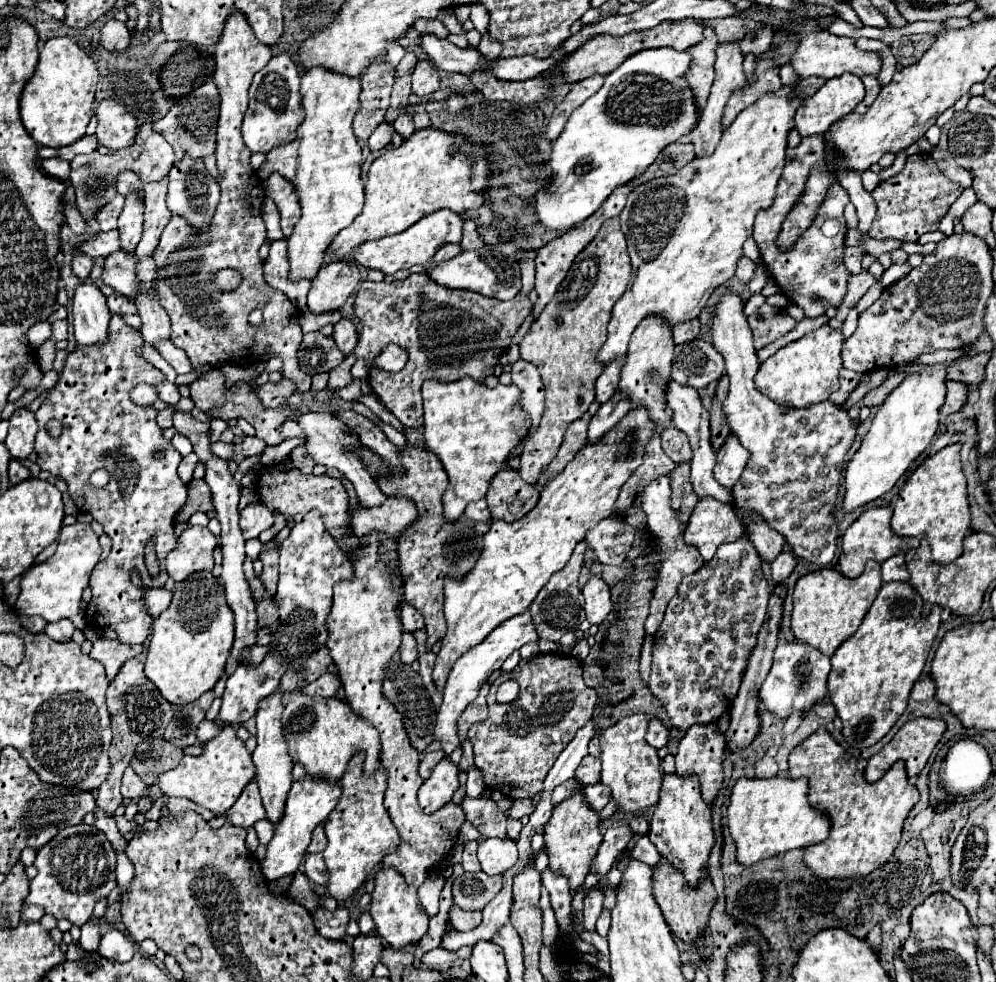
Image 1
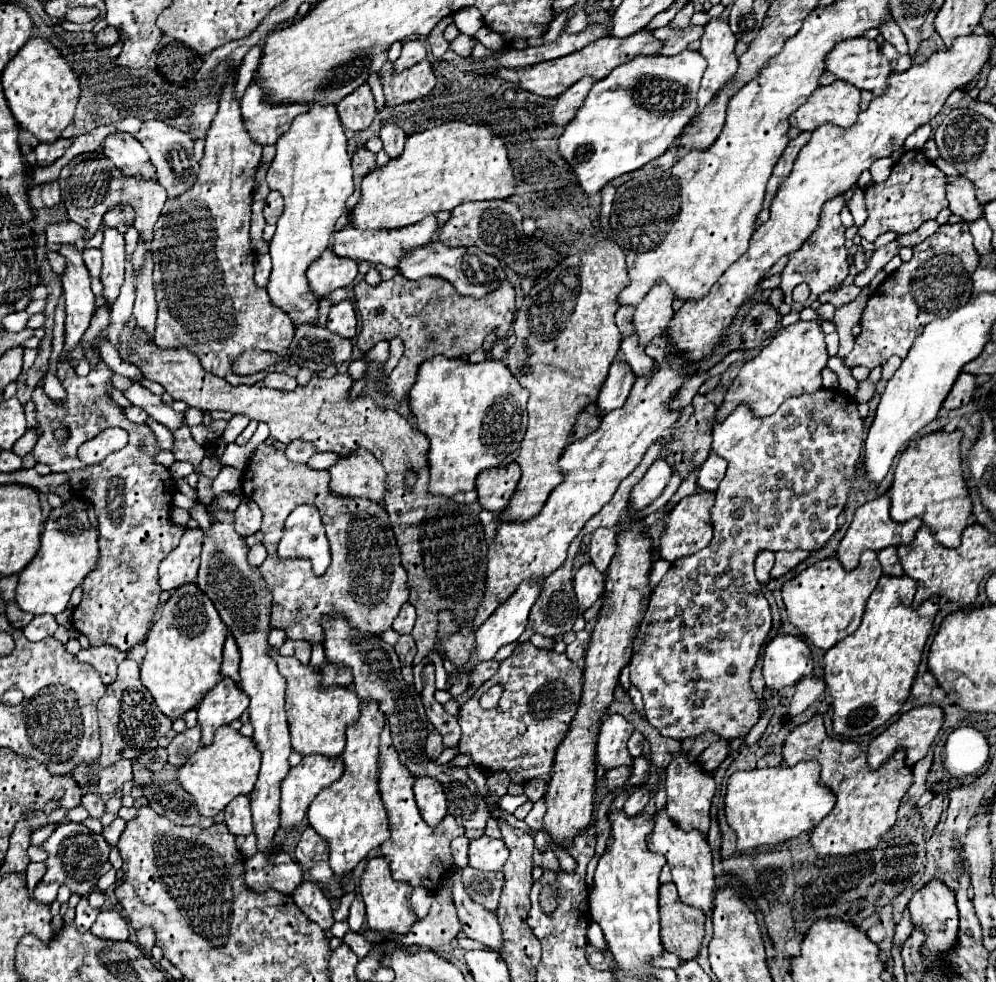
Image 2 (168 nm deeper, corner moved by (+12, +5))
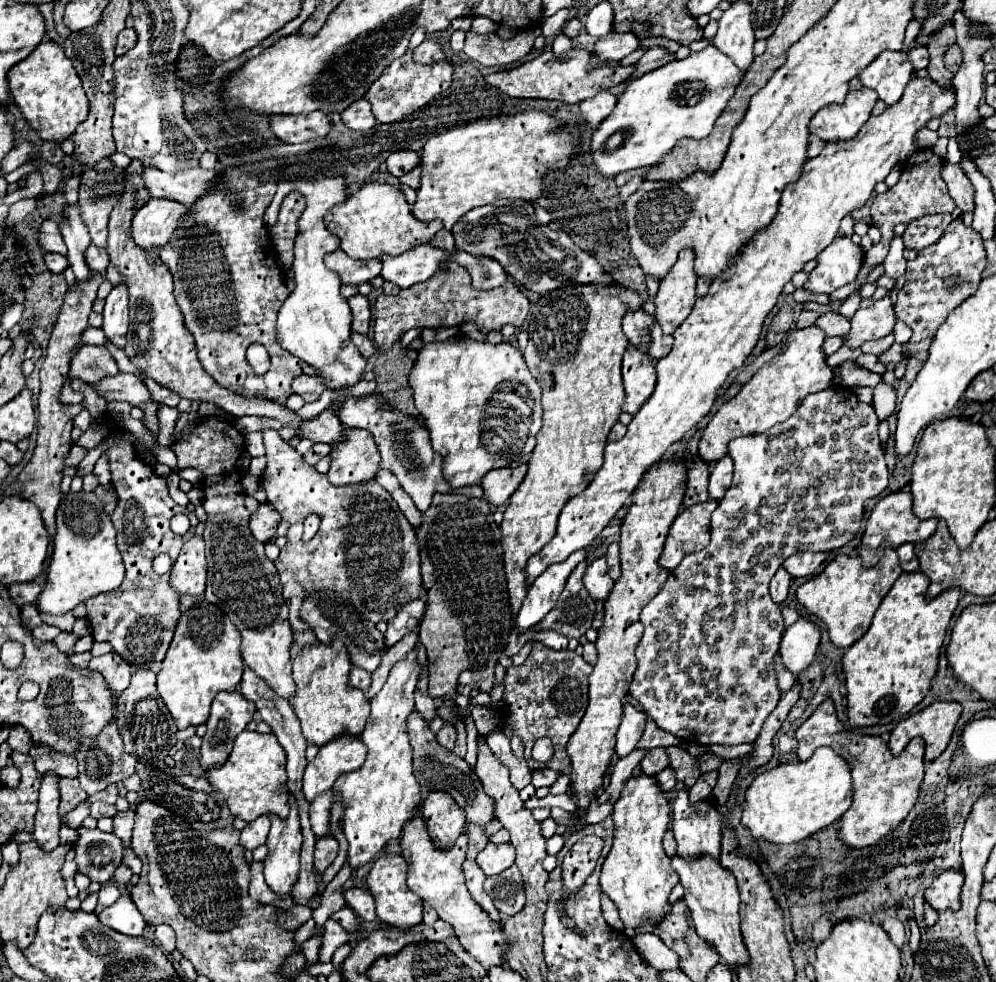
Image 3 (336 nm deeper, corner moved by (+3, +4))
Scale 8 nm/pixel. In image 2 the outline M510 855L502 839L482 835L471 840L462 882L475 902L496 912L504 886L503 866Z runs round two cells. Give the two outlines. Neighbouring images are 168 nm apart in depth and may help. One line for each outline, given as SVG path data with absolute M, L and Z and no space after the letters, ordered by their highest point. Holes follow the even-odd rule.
M482 835L471 840L468 850L468 865L481 871L502 871L510 855L502 839Z
M467 865L462 869L462 882L471 899L496 912L504 886L503 871L481 871Z

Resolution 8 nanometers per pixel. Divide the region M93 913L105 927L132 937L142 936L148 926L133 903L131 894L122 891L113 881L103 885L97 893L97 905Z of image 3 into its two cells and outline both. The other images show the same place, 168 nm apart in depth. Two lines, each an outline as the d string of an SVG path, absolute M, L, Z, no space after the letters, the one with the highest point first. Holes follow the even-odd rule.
M113 881L106 883L97 893L97 905L93 911L96 915L100 915L104 909L116 903L122 894L122 889L113 883Z
M122 891L116 903L104 909L97 916L105 927L132 937L142 936L145 927L148 926L144 916L140 914L138 907L133 903L131 894L126 891Z

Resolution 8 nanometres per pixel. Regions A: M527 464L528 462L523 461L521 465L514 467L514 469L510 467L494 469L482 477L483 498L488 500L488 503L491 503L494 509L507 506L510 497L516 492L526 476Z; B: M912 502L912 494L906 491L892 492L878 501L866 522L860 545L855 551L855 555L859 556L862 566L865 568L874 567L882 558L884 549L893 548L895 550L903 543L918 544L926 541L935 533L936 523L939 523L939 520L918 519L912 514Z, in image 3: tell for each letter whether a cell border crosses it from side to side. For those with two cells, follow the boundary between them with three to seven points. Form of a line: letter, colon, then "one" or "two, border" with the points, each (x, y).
A: one
B: one

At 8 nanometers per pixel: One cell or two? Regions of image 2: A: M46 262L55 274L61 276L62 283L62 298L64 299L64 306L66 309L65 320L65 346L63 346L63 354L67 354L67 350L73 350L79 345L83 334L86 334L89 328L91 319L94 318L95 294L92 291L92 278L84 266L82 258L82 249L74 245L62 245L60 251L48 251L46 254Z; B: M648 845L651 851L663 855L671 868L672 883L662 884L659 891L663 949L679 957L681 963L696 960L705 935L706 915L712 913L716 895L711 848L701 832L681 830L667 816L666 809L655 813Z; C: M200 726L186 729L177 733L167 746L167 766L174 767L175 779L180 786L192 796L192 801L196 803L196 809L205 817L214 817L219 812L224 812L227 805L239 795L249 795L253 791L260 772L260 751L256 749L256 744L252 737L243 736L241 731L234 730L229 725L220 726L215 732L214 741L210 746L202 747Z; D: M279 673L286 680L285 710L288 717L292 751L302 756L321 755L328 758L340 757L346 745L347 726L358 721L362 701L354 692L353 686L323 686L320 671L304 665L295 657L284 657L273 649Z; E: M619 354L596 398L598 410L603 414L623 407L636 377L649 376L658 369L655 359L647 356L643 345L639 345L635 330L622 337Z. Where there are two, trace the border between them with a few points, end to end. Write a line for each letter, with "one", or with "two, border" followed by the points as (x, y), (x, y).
A: two, border (58, 253), (65, 259), (61, 275)
B: two, border (672, 883), (676, 887), (678, 897), (684, 903), (697, 907), (705, 915)
C: two, border (201, 747), (188, 759), (175, 770)
D: one
E: two, border (620, 357), (631, 368), (635, 377)

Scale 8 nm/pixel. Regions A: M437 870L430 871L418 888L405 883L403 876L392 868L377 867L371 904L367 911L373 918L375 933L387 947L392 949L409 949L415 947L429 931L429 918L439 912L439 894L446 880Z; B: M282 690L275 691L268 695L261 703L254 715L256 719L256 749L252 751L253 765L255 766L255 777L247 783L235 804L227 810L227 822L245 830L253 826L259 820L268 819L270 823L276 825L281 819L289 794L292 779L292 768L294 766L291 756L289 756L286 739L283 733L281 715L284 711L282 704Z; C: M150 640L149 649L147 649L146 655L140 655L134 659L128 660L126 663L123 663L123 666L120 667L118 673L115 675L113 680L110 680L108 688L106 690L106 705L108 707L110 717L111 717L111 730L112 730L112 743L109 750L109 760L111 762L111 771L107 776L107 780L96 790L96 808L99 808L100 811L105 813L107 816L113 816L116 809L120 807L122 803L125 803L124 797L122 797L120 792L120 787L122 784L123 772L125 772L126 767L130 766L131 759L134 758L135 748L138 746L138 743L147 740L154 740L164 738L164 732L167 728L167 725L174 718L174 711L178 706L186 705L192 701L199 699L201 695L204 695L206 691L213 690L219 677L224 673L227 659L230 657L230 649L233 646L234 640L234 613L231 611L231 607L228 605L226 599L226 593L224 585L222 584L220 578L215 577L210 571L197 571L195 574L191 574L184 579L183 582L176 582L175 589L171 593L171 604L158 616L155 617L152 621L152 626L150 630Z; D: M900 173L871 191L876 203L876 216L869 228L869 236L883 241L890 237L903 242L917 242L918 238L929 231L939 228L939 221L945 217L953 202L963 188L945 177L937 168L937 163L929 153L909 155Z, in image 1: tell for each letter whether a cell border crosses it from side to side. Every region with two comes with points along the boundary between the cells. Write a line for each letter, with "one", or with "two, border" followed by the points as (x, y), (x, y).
A: two, border (417, 888), (416, 894), (419, 904), (430, 916)
B: two, border (254, 779), (259, 789), (266, 818)
C: two, border (145, 655), (143, 658), (144, 675), (158, 692), (176, 707)
D: one

